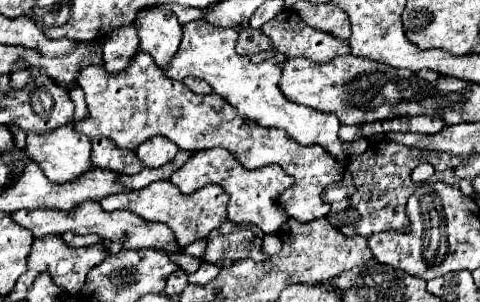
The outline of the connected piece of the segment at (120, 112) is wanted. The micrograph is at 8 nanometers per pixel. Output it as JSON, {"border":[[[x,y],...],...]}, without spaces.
{"border":[[[138,51],[134,55],[134,61],[118,75],[108,75],[100,65],[86,67],[78,75],[76,83],[86,93],[88,117],[82,121],[74,121],[72,127],[74,131],[84,133],[88,139],[94,139],[98,135],[108,137],[120,149],[134,151],[144,141],[162,135],[186,151],[224,147],[232,155],[236,155],[236,159],[246,169],[258,169],[268,163],[278,163],[288,175],[294,177],[298,185],[302,185],[286,189],[278,201],[290,217],[306,223],[320,219],[330,211],[330,205],[322,199],[322,191],[342,179],[344,167],[338,165],[330,157],[330,153],[326,153],[326,149],[322,149],[320,145],[298,145],[278,129],[258,127],[244,117],[238,117],[238,113],[230,109],[230,103],[222,101],[218,93],[192,93],[182,81],[170,81],[166,75],[162,75],[148,53]]]}

